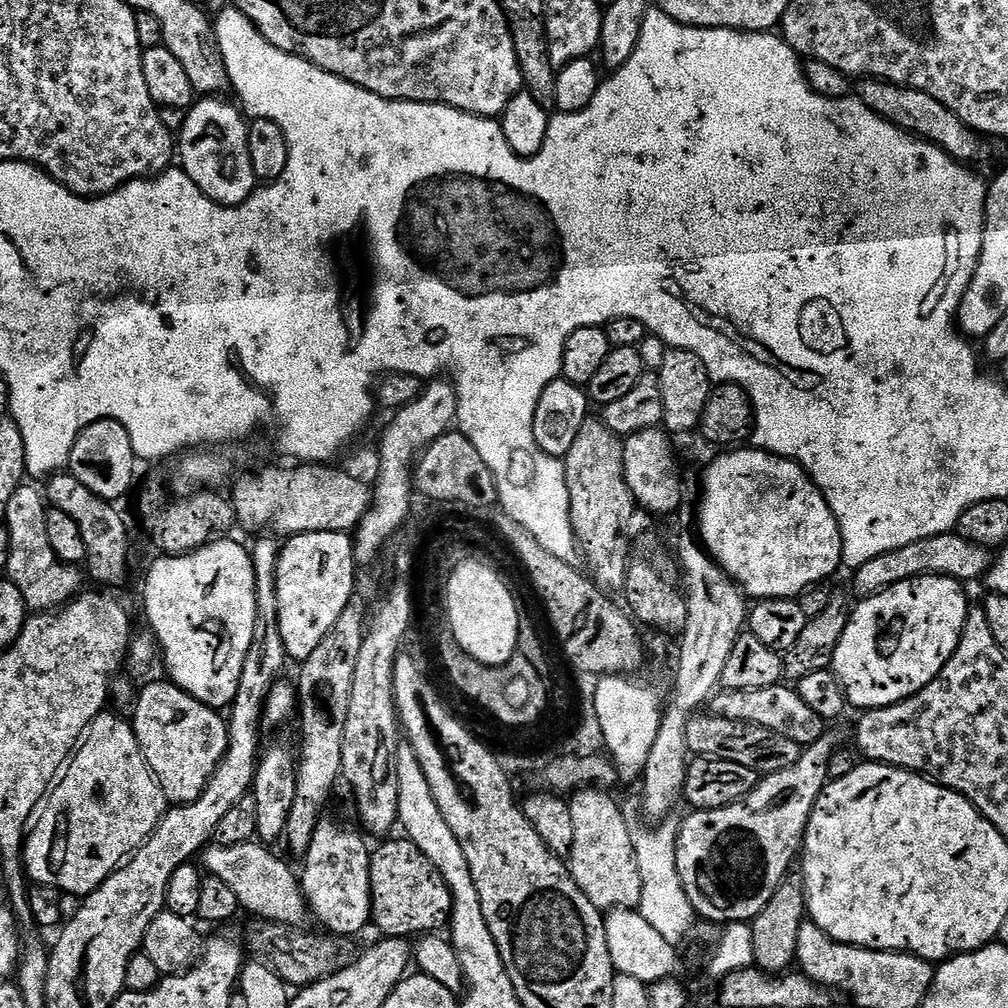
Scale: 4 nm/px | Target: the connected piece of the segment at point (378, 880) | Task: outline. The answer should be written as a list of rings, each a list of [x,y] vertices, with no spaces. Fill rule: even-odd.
[[[385,839],[381,843],[385,844],[371,853],[372,924],[388,938],[413,938],[435,933],[452,919],[452,892],[442,874],[438,874],[434,862],[430,862],[412,840],[392,839]]]

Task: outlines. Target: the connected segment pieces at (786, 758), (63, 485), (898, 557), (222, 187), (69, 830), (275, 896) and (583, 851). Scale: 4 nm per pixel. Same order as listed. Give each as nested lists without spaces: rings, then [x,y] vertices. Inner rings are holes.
[[[697,714],[688,724],[688,751],[697,757],[709,760],[738,762],[738,766],[750,766],[750,770],[754,770],[757,774],[767,774],[786,770],[786,766],[794,766],[800,758],[802,746],[798,742],[784,737],[783,734],[778,734],[774,730],[766,730],[766,726],[754,726],[750,722],[734,722],[730,718],[711,714]]]
[[[56,474],[47,481],[46,496],[51,507],[58,512],[65,512],[80,527],[82,538],[88,547],[86,572],[100,584],[124,584],[128,580],[128,555],[132,544],[128,541],[128,524],[115,512],[113,505],[95,496],[82,482],[70,474]]]
[[[955,531],[944,532],[941,536],[922,538],[910,546],[902,546],[893,552],[882,554],[878,558],[870,558],[861,568],[855,569],[852,584],[855,595],[860,598],[876,596],[879,592],[893,588],[898,582],[913,580],[919,576],[949,576],[952,580],[969,582],[968,580],[983,581],[994,564],[989,549],[978,546]]]
[[[200,98],[187,109],[184,127],[178,133],[178,160],[184,173],[195,182],[198,190],[202,190],[202,194],[206,194],[219,204],[235,206],[244,204],[251,198],[258,187],[258,181],[254,174],[254,162],[250,162],[249,121],[235,103],[227,104],[220,99],[224,98]]]
[[[108,715],[96,716],[88,727],[62,779],[47,797],[22,849],[22,863],[27,875],[33,881],[36,879],[37,885],[59,888],[69,897],[83,898],[98,886],[102,886],[115,874],[117,868],[151,839],[170,807],[168,796],[144,757],[135,727],[129,721],[127,724],[120,716]]]
[[[260,842],[250,844],[213,843],[204,849],[202,861],[209,877],[226,882],[234,894],[238,894],[238,902],[246,913],[253,912],[264,922],[273,924],[303,925],[304,915],[309,915],[310,909],[304,899],[301,881],[288,869],[284,860],[279,860],[272,853],[271,847]]]
[[[585,788],[569,803],[575,840],[568,865],[580,890],[601,911],[616,908],[634,910],[642,900],[642,874],[638,869],[634,832],[631,832],[621,808],[609,794],[602,788]]]

